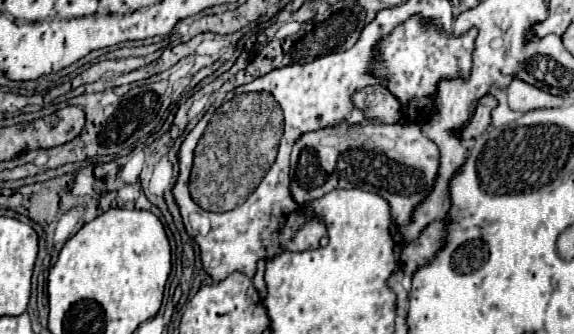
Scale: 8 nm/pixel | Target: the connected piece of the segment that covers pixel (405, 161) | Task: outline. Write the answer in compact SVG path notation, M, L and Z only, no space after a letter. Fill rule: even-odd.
M337 124L333 128L307 132L295 142L291 152L291 194L305 206L335 188L361 188L389 202L395 224L407 224L413 206L431 192L437 174L437 156L439 148L421 134L417 124L361 128Z

